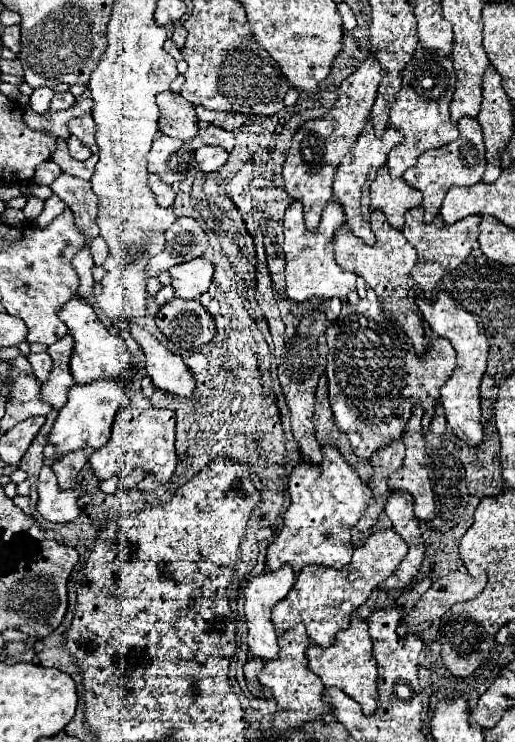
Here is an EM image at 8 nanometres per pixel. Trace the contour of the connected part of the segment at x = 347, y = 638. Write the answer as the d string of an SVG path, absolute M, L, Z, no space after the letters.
M354 618L350 626L336 634L336 640L330 648L310 646L306 650L308 668L320 676L326 686L340 688L352 700L362 706L362 712L372 716L374 708L378 708L378 676L376 676L376 660L372 656L372 642L368 636L368 624L360 618Z

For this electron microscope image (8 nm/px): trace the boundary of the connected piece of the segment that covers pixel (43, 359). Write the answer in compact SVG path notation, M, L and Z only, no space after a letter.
M30 352L30 354L28 354L28 362L32 364L36 378L38 378L40 382L44 382L46 376L50 374L50 370L52 370L50 354L48 354L48 352L40 352L40 354L32 354L32 352Z

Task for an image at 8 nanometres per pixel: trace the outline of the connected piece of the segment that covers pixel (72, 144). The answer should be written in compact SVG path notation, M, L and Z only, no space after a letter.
M70 136L70 138L66 140L66 144L68 144L68 150L70 150L72 158L76 158L76 160L86 160L86 158L92 154L76 136Z

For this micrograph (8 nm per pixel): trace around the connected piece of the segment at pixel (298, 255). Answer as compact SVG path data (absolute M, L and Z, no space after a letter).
M334 200L324 208L320 218L318 232L308 232L304 228L303 206L301 202L294 201L284 214L284 254L286 254L286 294L296 302L306 302L312 298L330 300L338 298L342 302L348 300L348 294L356 290L356 274L342 270L334 260L334 230L344 224L342 206Z

